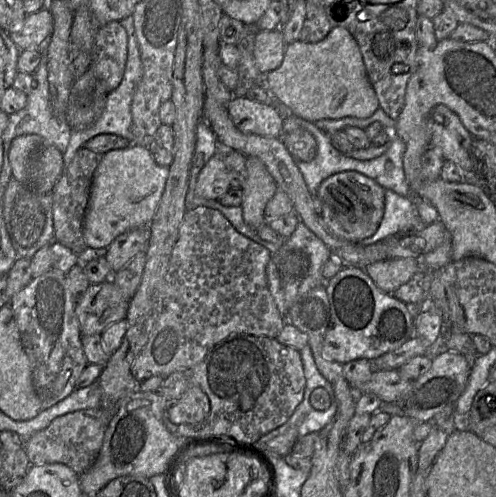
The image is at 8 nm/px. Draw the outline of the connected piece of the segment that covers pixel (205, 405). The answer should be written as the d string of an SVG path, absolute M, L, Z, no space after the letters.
M190 386L167 410L170 421L174 424L194 425L202 421L210 411L207 394L198 386Z

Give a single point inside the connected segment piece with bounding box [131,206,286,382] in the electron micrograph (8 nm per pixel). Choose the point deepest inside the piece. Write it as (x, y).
(216, 284)

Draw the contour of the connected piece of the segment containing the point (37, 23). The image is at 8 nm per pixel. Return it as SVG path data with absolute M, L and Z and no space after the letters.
M49 9L27 14L20 29L10 32L10 38L20 50L42 49L53 30L53 16Z

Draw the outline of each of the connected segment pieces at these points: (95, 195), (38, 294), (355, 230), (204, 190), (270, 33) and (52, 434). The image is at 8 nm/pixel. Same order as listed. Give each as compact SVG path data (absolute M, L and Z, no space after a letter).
M131 144L103 154L95 170L83 219L83 236L90 248L108 248L120 234L149 226L165 189L169 167L158 165L148 147Z
M52 267L32 278L9 304L20 332L21 343L31 362L32 382L42 409L58 403L76 389L76 382L88 364L82 345L77 302L68 287L67 275Z
M345 171L325 179L317 191L318 213L337 236L357 244L377 231L384 214L385 189L356 171Z
M220 149L199 172L195 184L197 196L209 200L218 200L231 188L229 174L224 163L225 150Z
M280 28L258 30L255 37L254 58L256 66L265 75L280 66L287 44Z
M101 407L77 410L56 417L46 428L24 440L30 464L62 463L78 475L83 474L97 458L109 421L108 414Z

